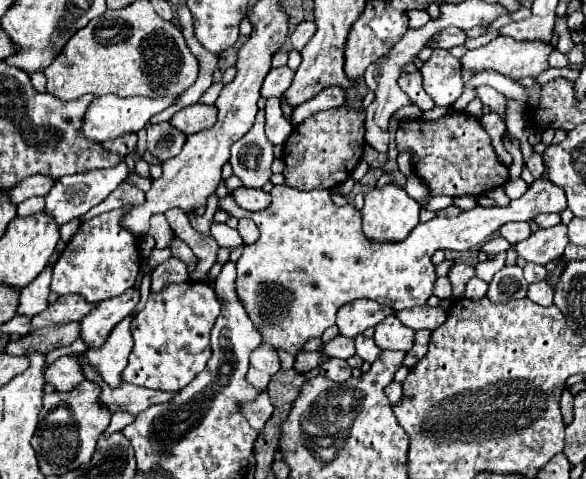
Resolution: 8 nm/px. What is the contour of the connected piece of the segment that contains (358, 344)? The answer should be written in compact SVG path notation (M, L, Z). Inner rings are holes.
M361 334L361 336L355 336L353 340L355 340L355 350L357 350L357 354L359 354L363 360L367 360L367 362L375 362L375 360L377 360L381 348L373 342L373 338L365 338L365 336Z

